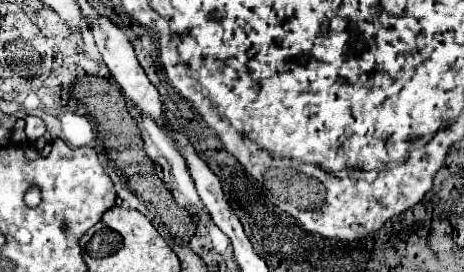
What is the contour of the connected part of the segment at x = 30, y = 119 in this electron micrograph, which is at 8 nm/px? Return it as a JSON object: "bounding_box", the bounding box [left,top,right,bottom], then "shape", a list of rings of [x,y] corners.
{"bounding_box":[26,116,46,148],"shape":[[[26,116],[26,136],[32,148],[36,148],[36,140],[42,138],[44,132],[46,132],[46,126],[38,116]]]}

